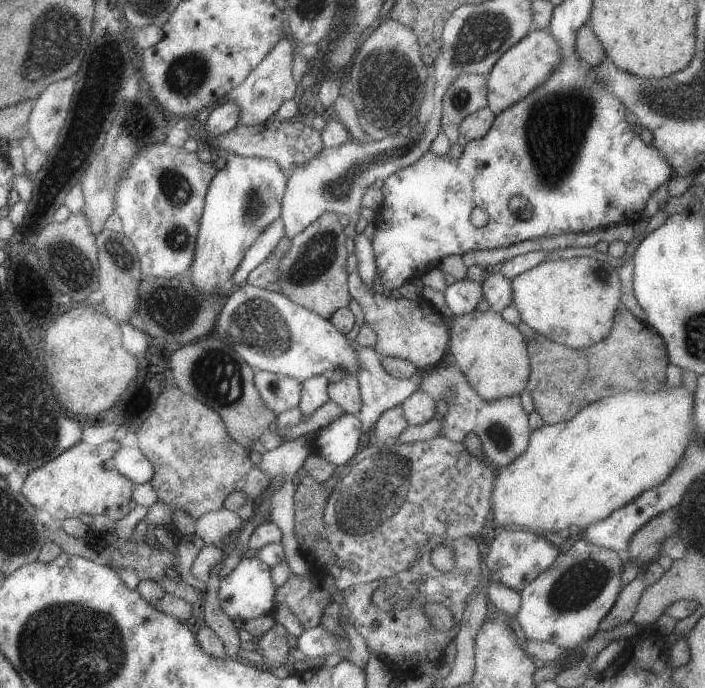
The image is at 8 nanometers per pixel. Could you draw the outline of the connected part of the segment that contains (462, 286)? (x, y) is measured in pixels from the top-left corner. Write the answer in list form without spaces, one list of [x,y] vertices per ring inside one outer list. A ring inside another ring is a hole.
[[[469,279],[457,280],[443,290],[444,301],[453,315],[462,315],[473,312],[477,308],[477,302],[483,300],[481,294],[481,282]]]

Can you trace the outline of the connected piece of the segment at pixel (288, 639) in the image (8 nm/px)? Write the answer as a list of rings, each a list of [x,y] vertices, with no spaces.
[[[275,622],[271,628],[256,641],[257,652],[262,656],[260,668],[271,670],[275,664],[286,663],[287,650],[291,647],[292,637],[285,628]]]

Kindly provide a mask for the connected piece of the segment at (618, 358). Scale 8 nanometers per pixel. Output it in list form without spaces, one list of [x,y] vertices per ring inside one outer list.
[[[624,306],[617,309],[609,336],[587,348],[574,349],[537,335],[527,341],[530,375],[526,384],[544,424],[571,420],[588,404],[603,397],[634,390],[659,392],[665,382],[668,358],[662,338],[645,321],[633,316]]]

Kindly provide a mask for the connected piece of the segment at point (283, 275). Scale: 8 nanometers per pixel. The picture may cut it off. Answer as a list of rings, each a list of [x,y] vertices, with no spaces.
[[[335,213],[321,214],[289,240],[289,248],[277,262],[276,283],[281,294],[325,320],[330,320],[338,308],[347,307],[351,298],[347,286],[346,236],[337,218]]]

